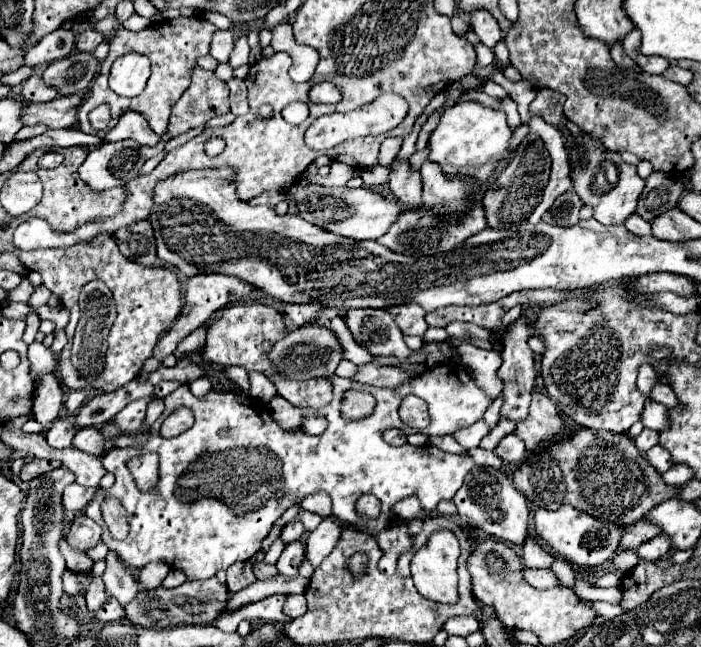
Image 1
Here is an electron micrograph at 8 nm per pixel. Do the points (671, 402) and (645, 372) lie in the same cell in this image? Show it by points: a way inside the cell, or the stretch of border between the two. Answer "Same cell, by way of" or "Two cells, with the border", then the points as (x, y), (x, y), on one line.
Two cells, with the border (650, 399), (650, 395), (652, 394), (654, 387), (659, 382)

